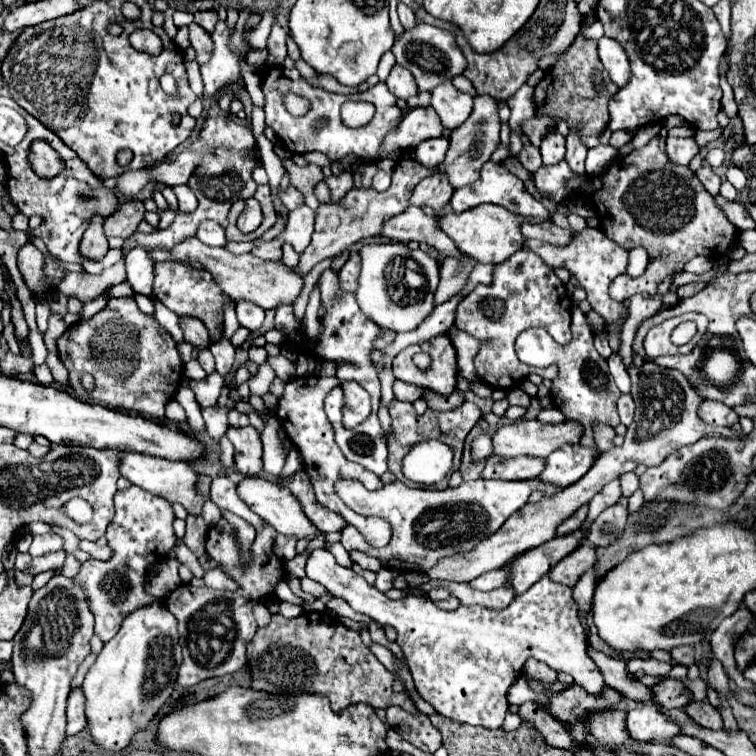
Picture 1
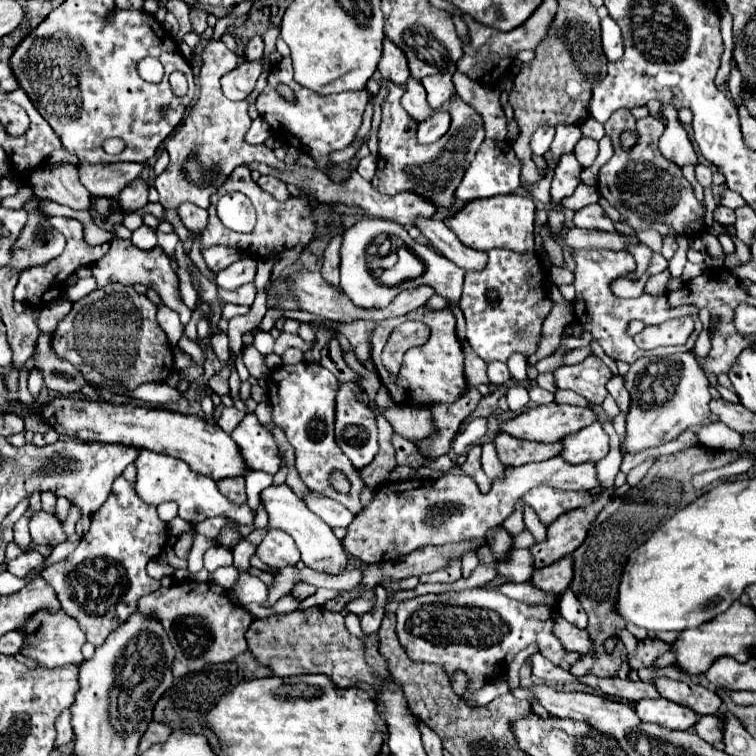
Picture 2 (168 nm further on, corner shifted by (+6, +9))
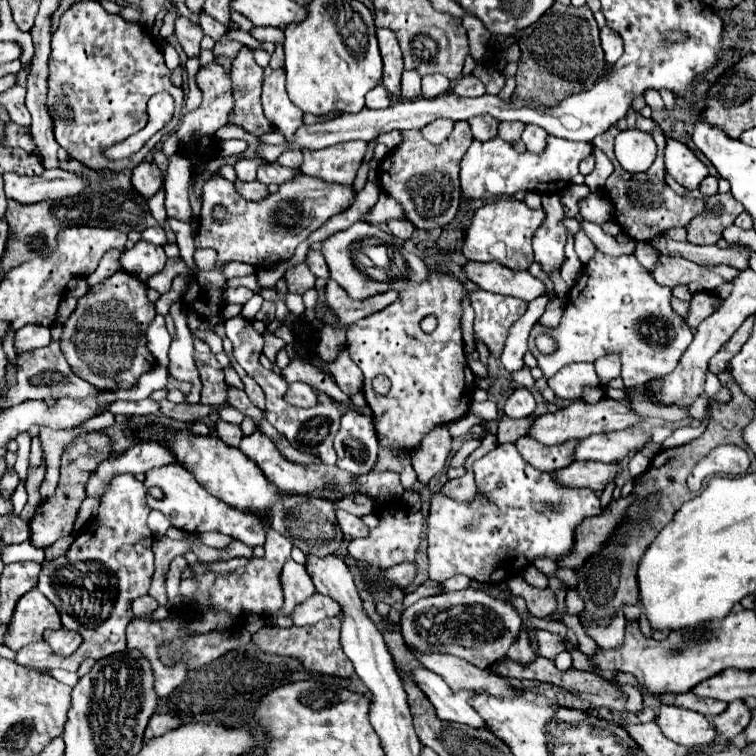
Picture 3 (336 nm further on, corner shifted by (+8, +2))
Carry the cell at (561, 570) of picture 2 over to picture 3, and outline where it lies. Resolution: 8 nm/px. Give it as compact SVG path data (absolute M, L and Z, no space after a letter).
M516 576L516 578L508 580L508 590L514 596L524 598L528 612L532 616L536 616L536 618L546 618L556 610L556 598L554 598L554 592L550 588L538 590L538 588L526 584L524 578Z

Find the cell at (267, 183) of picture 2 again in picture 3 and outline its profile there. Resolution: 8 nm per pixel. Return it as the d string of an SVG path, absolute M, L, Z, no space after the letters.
M234 180L234 188L238 190L240 196L244 196L246 200L262 200L268 196L268 186L252 180L252 182L242 182L242 180Z

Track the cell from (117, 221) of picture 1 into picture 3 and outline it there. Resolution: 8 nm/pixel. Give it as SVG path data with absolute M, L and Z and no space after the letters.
M144 160L144 162L138 164L138 168L134 168L134 172L132 172L132 184L134 184L134 188L136 188L144 198L154 196L154 194L160 190L162 180L164 180L164 174L162 174L162 170L156 166L156 162L152 162L152 160Z

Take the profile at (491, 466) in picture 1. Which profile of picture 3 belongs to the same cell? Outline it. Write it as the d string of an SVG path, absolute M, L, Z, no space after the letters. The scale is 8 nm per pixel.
M522 436L516 442L516 448L530 466L534 466L538 470L554 472L554 470L566 468L568 464L574 462L576 444L578 444L578 440L570 440L566 444L556 444L556 446L544 446L538 440L534 440L532 436Z

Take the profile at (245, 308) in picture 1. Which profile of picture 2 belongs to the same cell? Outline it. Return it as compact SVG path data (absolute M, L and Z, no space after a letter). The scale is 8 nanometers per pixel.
M248 283L248 285L238 287L232 293L230 291L222 291L222 289L218 289L218 293L220 293L224 303L236 303L236 305L250 307L254 303L254 297L256 297L256 287L254 287L254 283Z

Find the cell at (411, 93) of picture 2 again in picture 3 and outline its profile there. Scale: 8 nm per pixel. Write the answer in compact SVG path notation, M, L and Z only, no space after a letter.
M404 70L402 74L402 98L404 100L414 100L420 96L420 76L418 72L410 72L410 70Z

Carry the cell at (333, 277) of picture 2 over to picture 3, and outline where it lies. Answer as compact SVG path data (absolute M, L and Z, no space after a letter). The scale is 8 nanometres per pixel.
M310 250L308 256L306 256L306 264L310 268L310 272L316 276L316 278L328 278L328 266L326 266L326 260L322 256L320 250Z

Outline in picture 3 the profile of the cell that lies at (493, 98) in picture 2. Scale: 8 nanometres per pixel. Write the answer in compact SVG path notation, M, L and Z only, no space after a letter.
M476 116L468 124L472 128L474 138L478 138L478 140L490 140L498 132L498 122L494 118L490 118L490 116L480 116L480 118Z

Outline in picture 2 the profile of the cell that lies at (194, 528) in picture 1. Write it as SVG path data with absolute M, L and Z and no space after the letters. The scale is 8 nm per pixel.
M192 531L192 533L184 533L184 535L180 535L180 537L176 539L174 551L176 551L176 555L178 555L180 559L186 559L186 557L188 557L188 553L190 553L190 549L192 549L194 535L196 535L196 531Z

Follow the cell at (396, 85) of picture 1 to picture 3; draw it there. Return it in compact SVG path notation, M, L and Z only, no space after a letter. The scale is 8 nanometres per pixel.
M378 28L376 32L382 60L384 60L384 74L382 74L382 84L390 94L400 94L400 76L402 76L402 50L398 46L398 40L392 30Z

